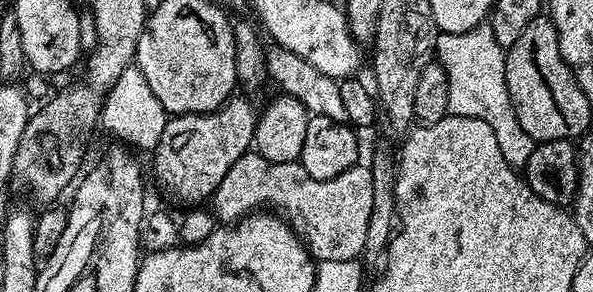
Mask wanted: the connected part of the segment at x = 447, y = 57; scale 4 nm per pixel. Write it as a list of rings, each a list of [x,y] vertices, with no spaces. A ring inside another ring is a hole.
[[[484,23],[464,33],[440,33],[435,44],[435,57],[447,73],[449,83],[449,103],[447,112],[452,117],[468,117],[469,119],[485,119],[489,127],[493,127],[493,136],[497,138],[497,147],[501,147],[501,155],[505,155],[505,163],[509,163],[517,171],[527,164],[529,155],[533,155],[536,141],[517,123],[513,103],[509,99],[509,87],[505,83],[506,52],[493,39],[490,24]]]

